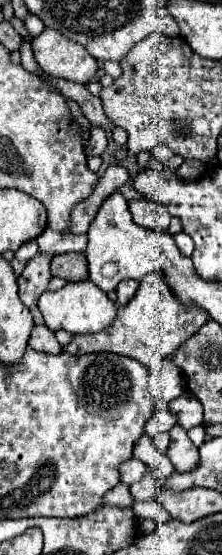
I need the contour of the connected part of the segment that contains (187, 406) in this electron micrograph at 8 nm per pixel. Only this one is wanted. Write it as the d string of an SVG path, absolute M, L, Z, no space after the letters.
M184 392L176 400L172 400L170 402L170 412L176 416L178 424L186 430L190 430L194 426L200 426L204 422L202 420L202 404L190 392Z

